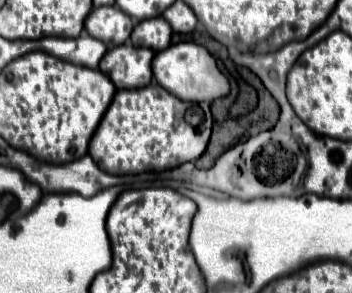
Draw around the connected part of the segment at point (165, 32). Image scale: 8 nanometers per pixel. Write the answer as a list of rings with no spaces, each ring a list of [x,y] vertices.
[[[152,17],[144,19],[134,27],[132,33],[132,45],[146,45],[148,49],[162,51],[170,45],[172,29],[164,17]]]

